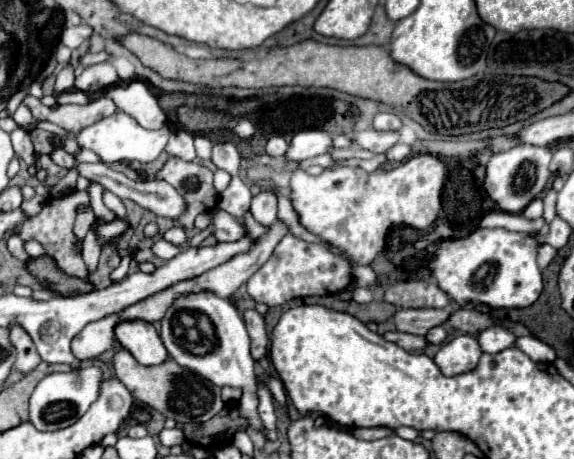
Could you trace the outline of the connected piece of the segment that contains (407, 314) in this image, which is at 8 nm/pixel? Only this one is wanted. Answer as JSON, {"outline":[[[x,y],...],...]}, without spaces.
{"outline":[[[400,309],[394,315],[394,325],[402,333],[412,333],[412,335],[426,335],[432,327],[444,325],[450,317],[448,309]]]}

